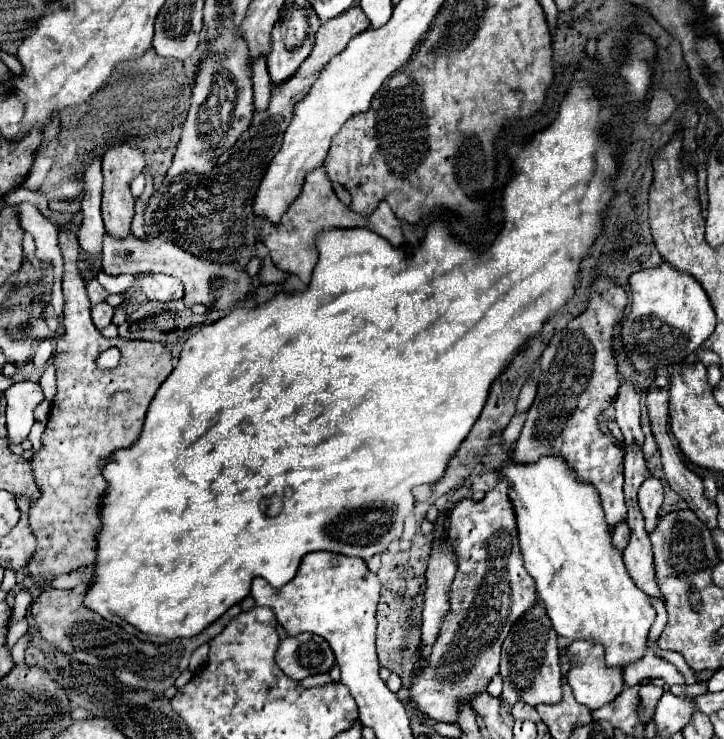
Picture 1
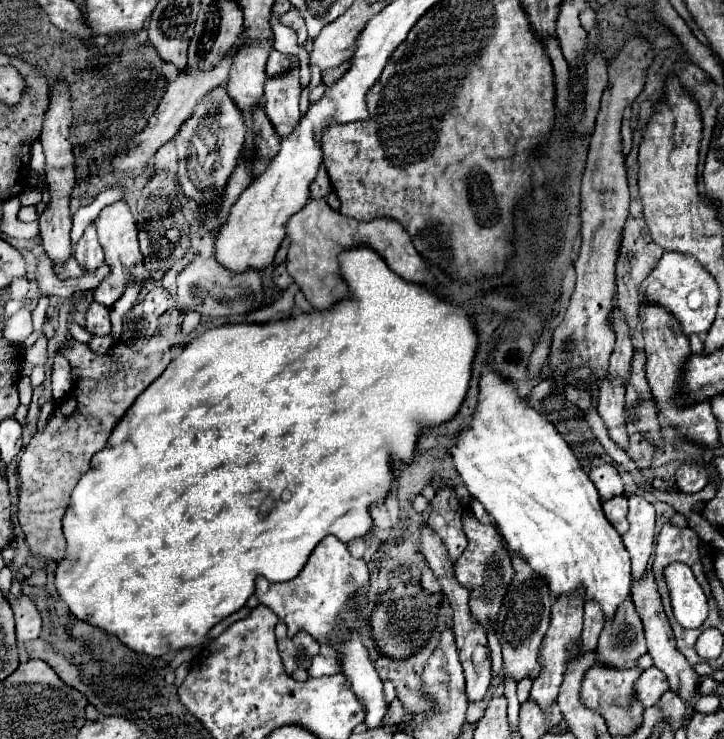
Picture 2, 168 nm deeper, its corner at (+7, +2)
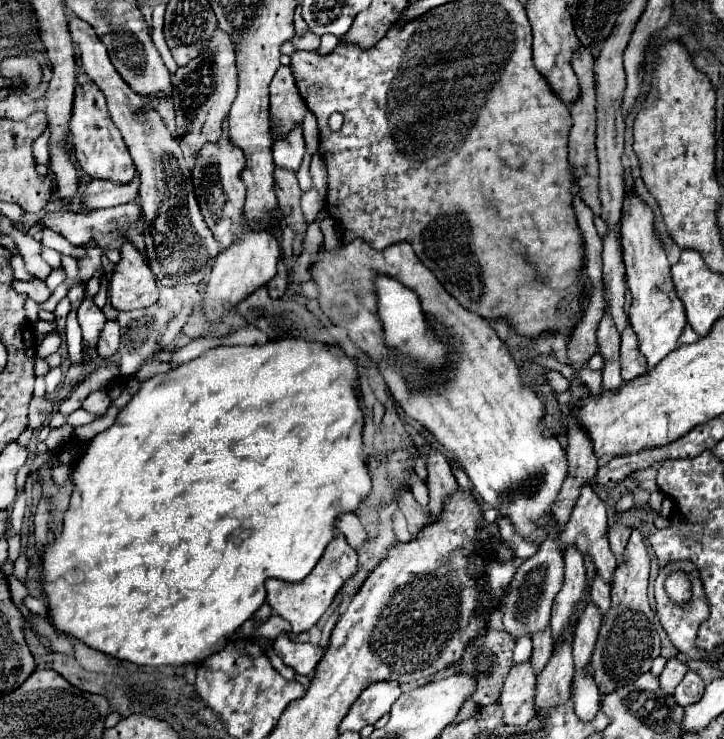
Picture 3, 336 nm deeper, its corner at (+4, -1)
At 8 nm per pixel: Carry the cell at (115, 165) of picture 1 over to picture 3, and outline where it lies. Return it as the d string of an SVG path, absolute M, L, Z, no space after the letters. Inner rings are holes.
M121 239L121 261L109 277L109 301L119 311L141 309L159 299L157 279L149 269L143 253L129 241Z

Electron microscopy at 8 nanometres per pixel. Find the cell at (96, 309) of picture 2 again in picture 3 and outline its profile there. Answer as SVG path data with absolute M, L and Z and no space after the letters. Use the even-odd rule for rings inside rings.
M107 321L99 335L99 341L97 341L97 353L101 357L111 357L111 355L115 355L117 347L119 347L119 323Z

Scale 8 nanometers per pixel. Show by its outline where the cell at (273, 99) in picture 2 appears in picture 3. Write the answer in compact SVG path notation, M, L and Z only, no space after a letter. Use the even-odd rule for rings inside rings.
M295 125L283 139L273 141L273 161L277 167L285 165L285 169L297 171L305 153L303 127Z

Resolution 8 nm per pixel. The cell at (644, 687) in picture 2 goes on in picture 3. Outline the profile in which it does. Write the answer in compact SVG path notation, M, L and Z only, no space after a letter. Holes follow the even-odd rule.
M669 659L667 661L667 665L665 665L665 669L663 669L663 673L659 675L659 683L661 683L661 691L663 693L673 693L675 691L675 687L681 683L681 679L683 679L683 675L687 673L687 663L685 661L681 661L681 659Z

